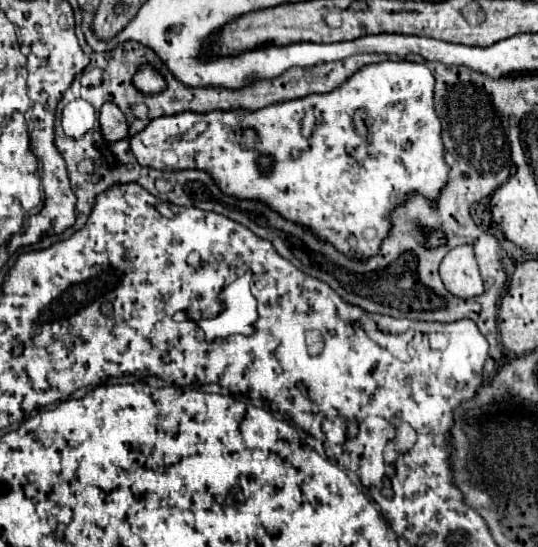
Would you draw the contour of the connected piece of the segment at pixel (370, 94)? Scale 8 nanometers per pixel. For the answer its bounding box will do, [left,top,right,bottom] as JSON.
[129,61,451,261]

